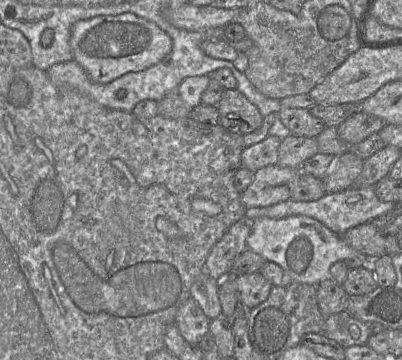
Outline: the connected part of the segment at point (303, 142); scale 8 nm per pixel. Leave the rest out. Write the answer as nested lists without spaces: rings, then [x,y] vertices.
[[[290,134],[282,140],[279,146],[277,164],[299,169],[306,160],[318,152],[316,138]]]

